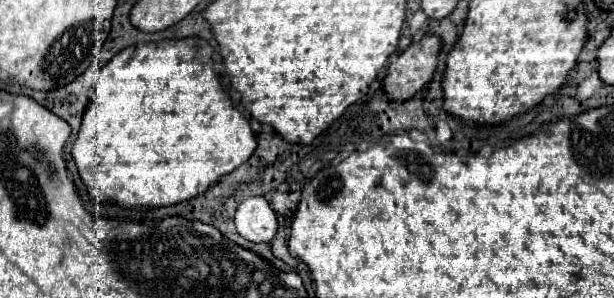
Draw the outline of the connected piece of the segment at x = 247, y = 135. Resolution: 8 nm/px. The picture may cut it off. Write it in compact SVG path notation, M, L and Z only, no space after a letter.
M187 37L187 39L169 39L169 41L159 41L159 43L137 43L133 47L127 47L119 51L103 69L97 71L97 85L95 85L95 99L91 101L91 107L83 115L83 125L79 129L79 135L73 143L71 155L77 165L77 171L83 179L90 198L97 203L97 215L104 212L103 204L106 201L115 203L117 207L167 207L175 205L187 199L193 199L201 193L205 193L211 185L215 185L221 177L229 175L235 171L239 165L243 165L255 151L255 133L249 127L247 119L233 107L231 99L225 95L225 91L219 85L219 77L213 71L213 61L211 61L213 49L207 41L199 37Z

